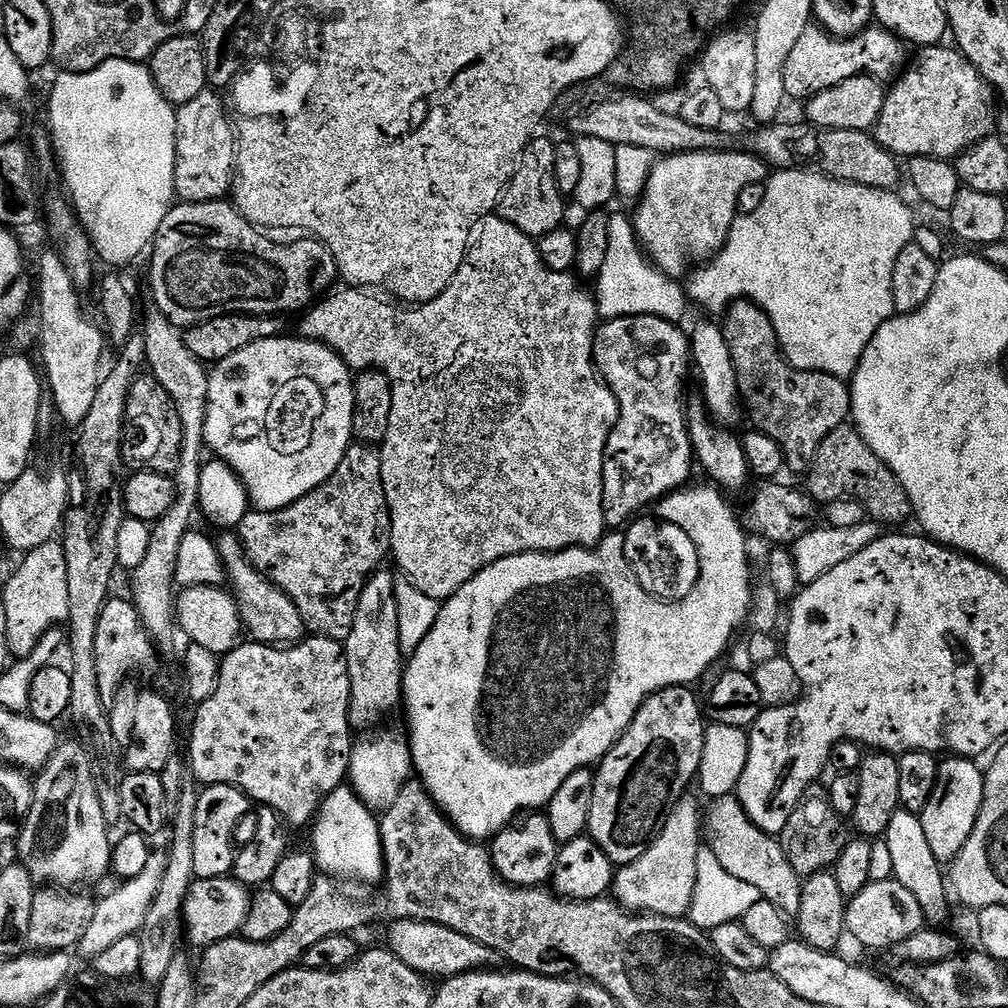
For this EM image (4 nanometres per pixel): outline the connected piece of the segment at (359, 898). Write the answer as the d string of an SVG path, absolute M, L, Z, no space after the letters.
M333 874L319 875L313 884L311 892L301 904L297 905L294 910L294 916L290 925L282 931L278 936L262 941L252 941L241 939L240 942L240 997L241 1001L249 1000L249 998L259 990L259 988L268 980L272 980L280 972L293 967L300 959L303 959L305 953L311 946L322 941L322 939L333 936L336 933L352 934L354 930L358 930L371 922L378 912L378 902L370 894L371 889L361 886L359 883L353 882L347 878L337 877Z

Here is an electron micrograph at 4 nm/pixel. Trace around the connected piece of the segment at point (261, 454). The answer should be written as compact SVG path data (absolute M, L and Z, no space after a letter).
M274 335L269 340L259 340L242 350L238 354L230 354L230 358L219 361L211 369L209 378L208 414L205 418L204 438L209 449L213 448L215 455L221 460L231 464L240 475L240 479L248 487L251 503L261 512L273 512L279 508L290 506L298 502L306 494L310 494L322 482L326 482L338 470L342 458L354 443L354 429L356 427L356 383L353 369L348 361L336 350L335 347L318 340L295 338L296 340L280 340L279 335Z

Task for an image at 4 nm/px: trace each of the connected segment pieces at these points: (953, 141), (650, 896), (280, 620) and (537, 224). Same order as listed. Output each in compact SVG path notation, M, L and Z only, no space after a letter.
M953 50L948 64L932 60L921 68L911 68L891 85L893 88L887 89L884 110L874 129L878 143L893 156L930 156L951 161L997 131L997 93L963 52Z
M684 798L667 813L658 835L644 852L630 864L623 865L614 876L614 896L619 903L629 910L647 910L649 913L670 914L672 916L689 915L697 889L702 849L700 850L700 822L702 826L702 810L694 801Z
M239 535L224 536L218 540L221 561L225 564L228 572L238 588L236 589L239 601L242 603L242 616L247 627L251 628L251 639L258 644L270 644L273 646L291 646L305 639L304 616L292 597L273 583L264 572L248 559L245 546Z
M533 139L519 162L512 182L502 197L502 215L518 226L527 236L541 238L561 227L564 220L565 193L556 181L556 144L553 141Z

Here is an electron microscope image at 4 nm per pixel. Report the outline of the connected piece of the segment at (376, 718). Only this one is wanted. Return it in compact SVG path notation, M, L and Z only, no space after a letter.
M386 568L379 569L366 581L358 606L356 621L346 639L350 682L352 683L353 729L375 729L396 707L401 707L404 695L406 653L400 648L400 614L398 612L398 580Z

